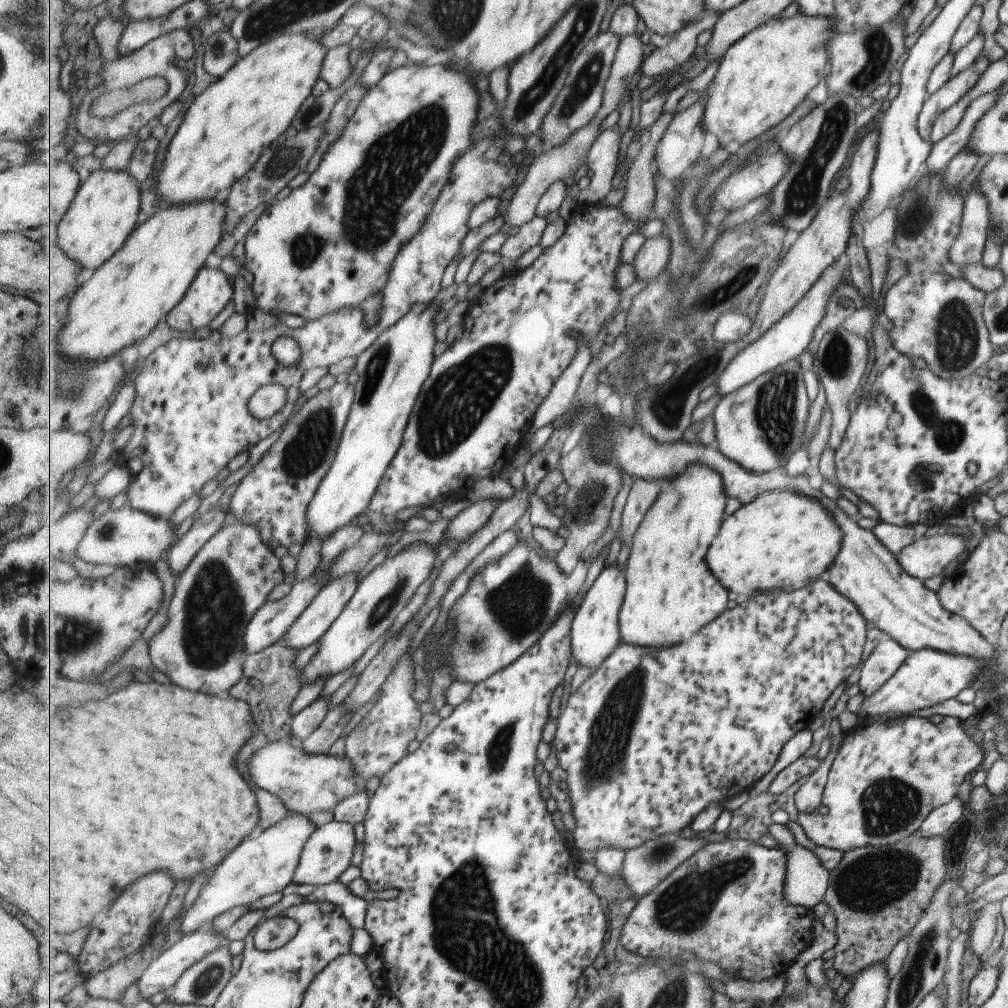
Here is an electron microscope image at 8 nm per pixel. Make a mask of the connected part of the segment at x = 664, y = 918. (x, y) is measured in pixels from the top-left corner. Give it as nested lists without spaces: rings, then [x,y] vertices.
[[[728,839],[708,843],[699,853],[696,853],[690,861],[685,862],[674,874],[671,874],[661,885],[658,885],[646,898],[640,900],[639,904],[634,908],[630,917],[625,924],[620,943],[630,952],[640,954],[644,957],[650,956],[668,956],[672,954],[672,958],[694,958],[698,957],[702,962],[715,962],[729,976],[742,977],[751,981],[763,981],[780,975],[785,975],[788,968],[798,960],[798,956],[808,948],[808,944],[812,944],[812,938],[816,938],[812,924],[817,919],[812,913],[812,909],[808,906],[794,905],[788,902],[786,898],[786,880],[788,878],[788,857],[787,852],[782,849],[772,849],[760,843],[740,839]]]

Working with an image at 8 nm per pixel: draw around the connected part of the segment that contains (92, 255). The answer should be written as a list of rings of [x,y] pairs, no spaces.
[[[101,167],[82,184],[75,204],[63,218],[59,230],[59,248],[80,261],[86,270],[98,270],[127,244],[138,226],[142,210],[142,188],[131,170]]]

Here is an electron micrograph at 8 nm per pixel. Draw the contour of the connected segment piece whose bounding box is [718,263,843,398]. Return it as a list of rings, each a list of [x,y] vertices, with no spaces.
[[[833,263],[824,270],[819,280],[808,291],[806,298],[800,301],[788,316],[775,324],[760,340],[754,341],[748,348],[744,349],[728,365],[726,372],[718,382],[718,393],[723,395],[723,398],[787,362],[798,361],[798,358],[808,350],[814,329],[824,316],[829,296],[837,286],[842,284],[843,273],[835,270],[835,264]]]

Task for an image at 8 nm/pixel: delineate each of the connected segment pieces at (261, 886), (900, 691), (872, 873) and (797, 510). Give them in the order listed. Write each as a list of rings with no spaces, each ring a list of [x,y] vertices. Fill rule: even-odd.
[[[288,815],[284,820],[265,829],[260,836],[244,841],[206,882],[200,896],[185,913],[183,933],[190,933],[211,926],[218,917],[242,905],[251,905],[259,898],[270,896],[274,892],[286,890],[295,882],[295,876],[308,841],[319,827],[314,825],[308,815]]]
[[[933,648],[911,651],[886,684],[872,696],[865,697],[858,714],[859,724],[884,715],[890,717],[924,710],[949,698],[955,698],[961,690],[975,686],[984,668],[985,662],[976,657],[953,655]]]
[[[914,833],[891,845],[858,847],[843,854],[842,864],[830,871],[829,884],[822,901],[837,917],[837,941],[833,968],[844,977],[857,974],[878,961],[885,961],[896,943],[914,928],[930,899],[946,878],[944,841],[941,836]]]
[[[770,491],[754,502],[743,505],[734,516],[728,518],[724,530],[712,544],[708,562],[730,590],[751,597],[762,590],[782,590],[788,586],[801,589],[810,580],[826,577],[841,552],[843,542],[844,534],[839,524],[820,499],[798,491]]]

